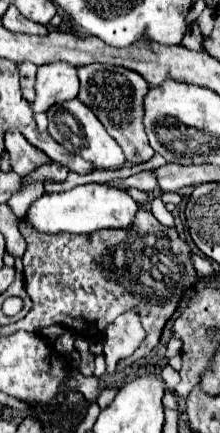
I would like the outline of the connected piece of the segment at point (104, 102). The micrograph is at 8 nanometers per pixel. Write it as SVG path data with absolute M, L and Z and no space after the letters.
M81 66L77 68L77 76L81 82L79 100L99 118L99 122L105 126L105 130L117 140L117 144L123 148L123 154L127 162L131 164L145 164L153 158L153 150L147 142L147 134L143 130L143 94L147 94L147 82L139 78L139 74L131 70L111 68L111 66Z

